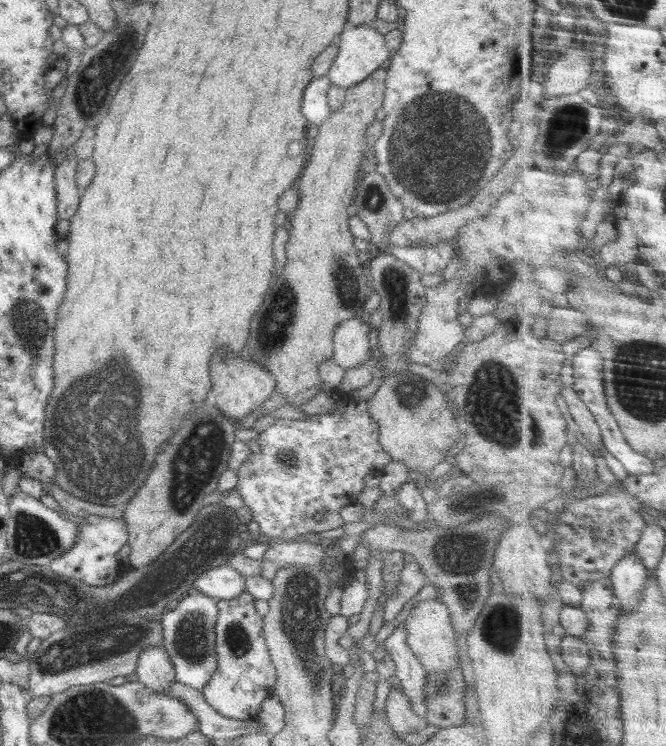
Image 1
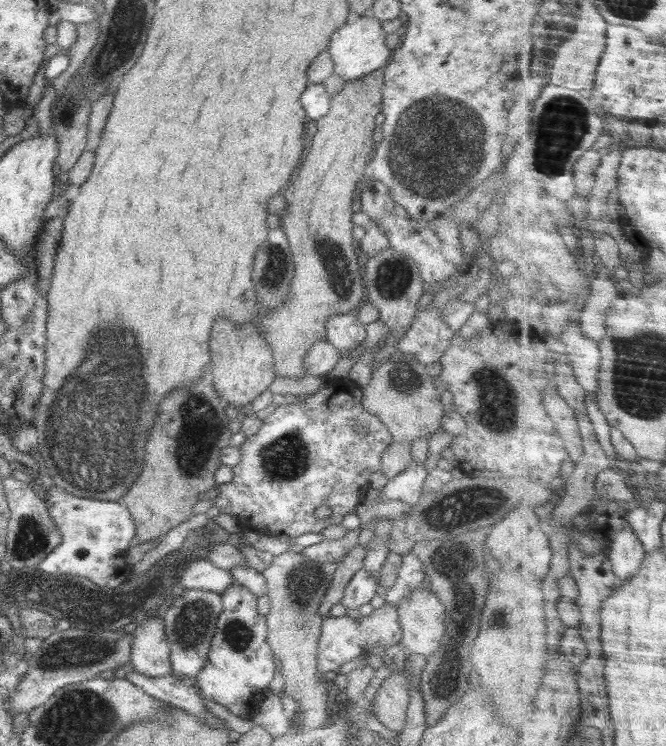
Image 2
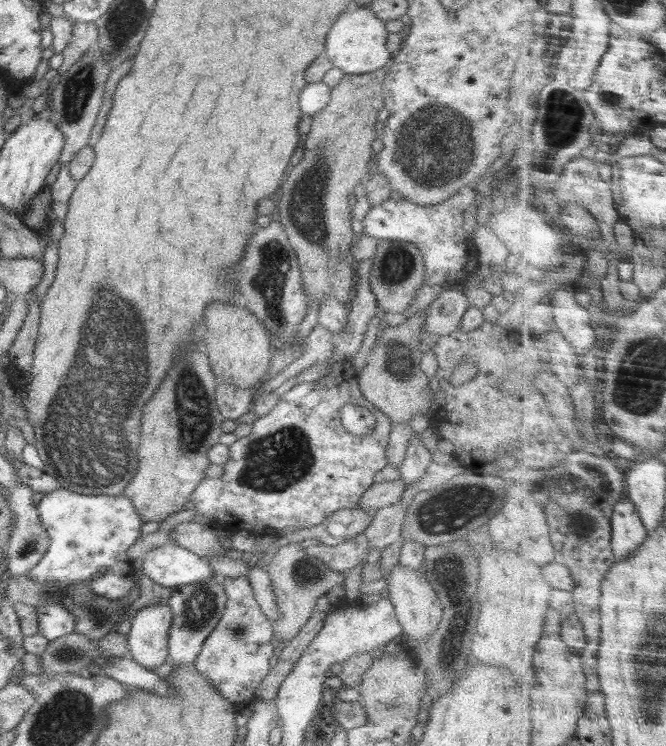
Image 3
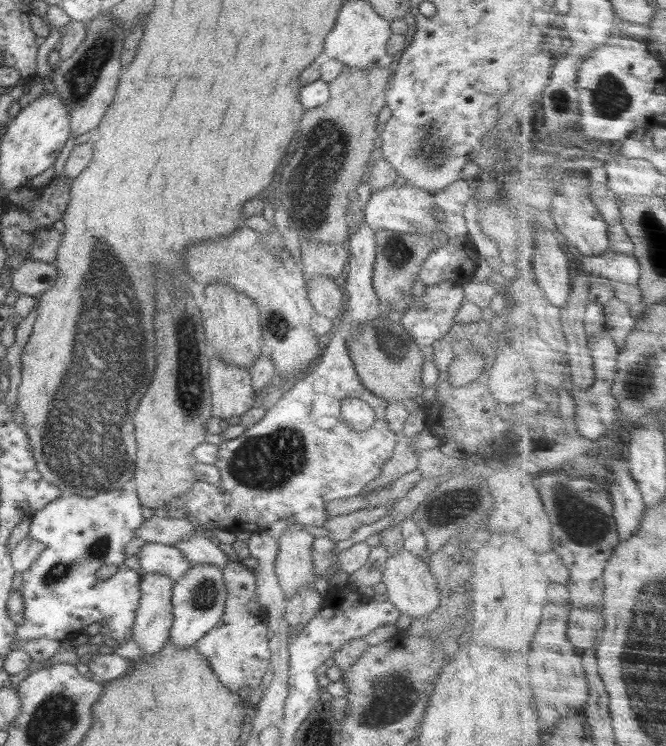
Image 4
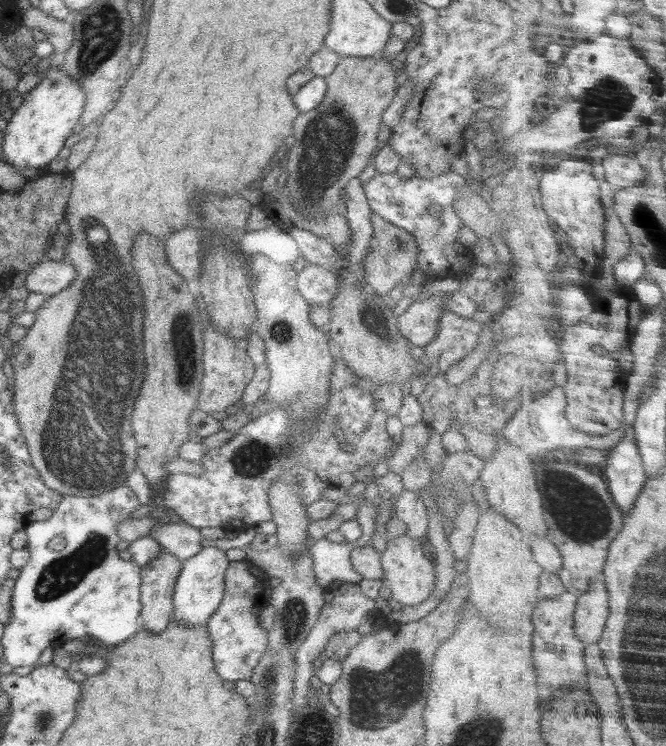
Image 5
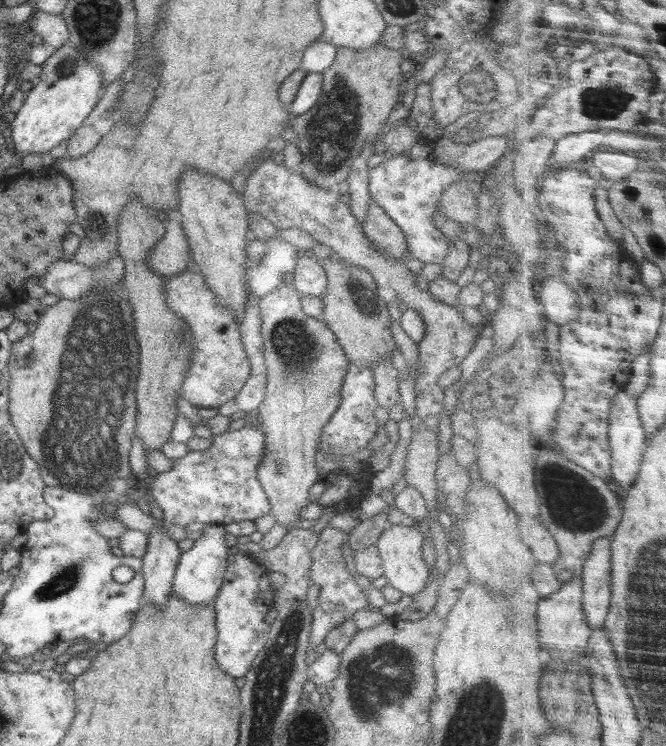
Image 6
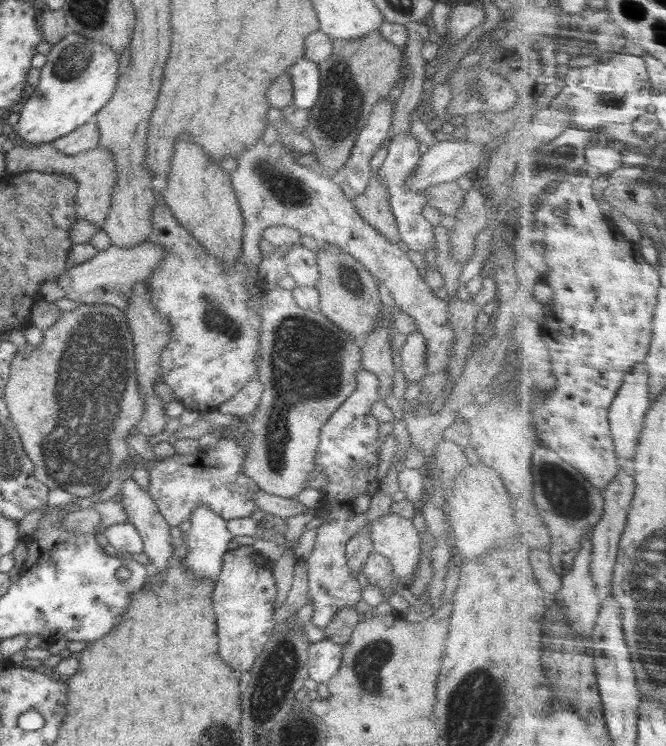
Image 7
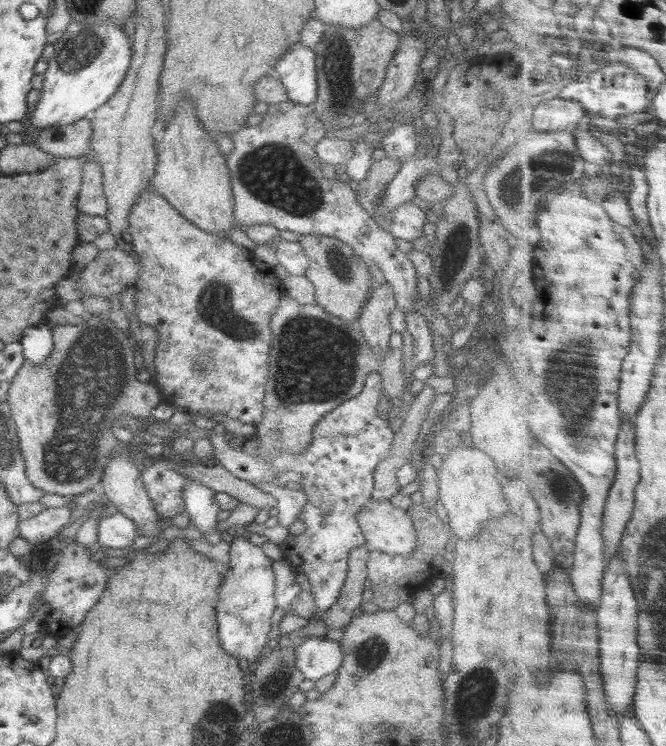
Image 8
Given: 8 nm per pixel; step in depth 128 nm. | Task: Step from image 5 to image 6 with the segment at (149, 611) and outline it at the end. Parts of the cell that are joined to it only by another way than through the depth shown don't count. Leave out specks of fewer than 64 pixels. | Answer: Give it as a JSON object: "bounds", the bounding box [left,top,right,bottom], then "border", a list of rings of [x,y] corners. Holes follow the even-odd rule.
{"bounds":[141,530,182,610],"border":[[[160,530],[148,532],[148,548],[141,558],[144,597],[156,610],[166,608],[173,594],[175,568],[182,551],[177,543]]]}

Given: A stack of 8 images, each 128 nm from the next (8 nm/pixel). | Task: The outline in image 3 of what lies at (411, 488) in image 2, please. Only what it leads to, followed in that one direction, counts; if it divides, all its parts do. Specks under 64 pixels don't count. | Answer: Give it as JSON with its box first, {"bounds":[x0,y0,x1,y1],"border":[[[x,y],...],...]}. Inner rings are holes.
{"bounds":[398,432,432,489],"border":[[[413,432],[413,436],[406,450],[405,459],[398,466],[398,470],[402,474],[399,479],[404,482],[406,489],[424,476],[424,472],[426,472],[426,468],[428,468],[431,461],[432,455],[430,451],[423,445],[415,432]]]}

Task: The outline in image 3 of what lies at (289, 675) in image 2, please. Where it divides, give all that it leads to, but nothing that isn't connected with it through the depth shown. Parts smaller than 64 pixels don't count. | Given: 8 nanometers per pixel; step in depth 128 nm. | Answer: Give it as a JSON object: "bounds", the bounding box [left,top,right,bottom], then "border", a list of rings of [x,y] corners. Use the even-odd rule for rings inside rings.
{"bounds":[263,543,345,643],"border":[[[285,543],[280,546],[278,552],[270,557],[271,561],[263,565],[271,587],[276,594],[276,604],[280,615],[276,621],[271,621],[276,643],[286,642],[294,638],[301,628],[313,616],[312,610],[316,606],[316,600],[327,594],[334,586],[342,585],[345,580],[340,572],[332,573],[323,564],[322,560],[311,557],[299,544]]]}

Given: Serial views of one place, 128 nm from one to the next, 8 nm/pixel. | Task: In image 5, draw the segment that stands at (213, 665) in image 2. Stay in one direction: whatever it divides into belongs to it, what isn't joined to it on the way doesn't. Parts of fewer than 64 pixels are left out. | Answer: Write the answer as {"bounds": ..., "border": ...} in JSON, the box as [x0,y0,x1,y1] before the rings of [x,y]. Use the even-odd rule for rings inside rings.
{"bounds":[205,559,270,682],"border":[[[244,559],[230,561],[225,575],[224,596],[205,624],[208,638],[213,642],[213,662],[220,678],[230,682],[249,680],[268,648],[267,632],[258,623],[261,611],[270,603],[270,578],[254,563]]]}

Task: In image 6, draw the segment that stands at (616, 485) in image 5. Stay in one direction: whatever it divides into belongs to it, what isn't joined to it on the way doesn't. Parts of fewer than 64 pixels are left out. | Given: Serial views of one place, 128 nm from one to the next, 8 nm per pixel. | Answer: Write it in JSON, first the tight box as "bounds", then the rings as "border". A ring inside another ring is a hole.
{"bounds":[610,389,649,497],"border":[[[627,389],[618,394],[612,410],[612,425],[610,426],[611,446],[613,447],[614,476],[612,483],[617,485],[620,494],[624,497],[640,474],[642,474],[642,465],[646,460],[646,450],[649,448],[647,441],[648,432],[644,428],[644,420],[640,414],[640,398],[632,396]]]}

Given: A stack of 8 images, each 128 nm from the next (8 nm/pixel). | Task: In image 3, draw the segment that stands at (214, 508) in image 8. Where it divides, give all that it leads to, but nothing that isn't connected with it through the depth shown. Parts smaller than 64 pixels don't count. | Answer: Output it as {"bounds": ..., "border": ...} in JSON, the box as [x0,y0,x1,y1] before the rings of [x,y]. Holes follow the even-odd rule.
{"bounds":[167,581,227,666],"border":[[[203,581],[172,588],[167,604],[172,613],[168,637],[169,661],[177,666],[192,666],[202,646],[225,611],[227,601],[223,586],[216,581]]]}

